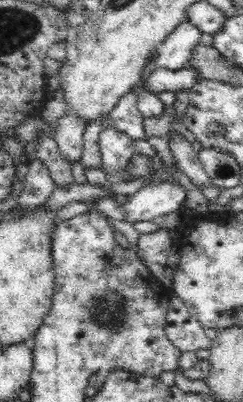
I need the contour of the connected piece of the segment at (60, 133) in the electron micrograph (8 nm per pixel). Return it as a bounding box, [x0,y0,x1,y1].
[53,112,86,161]

